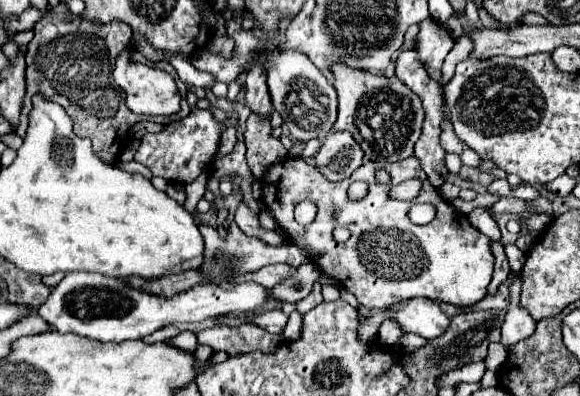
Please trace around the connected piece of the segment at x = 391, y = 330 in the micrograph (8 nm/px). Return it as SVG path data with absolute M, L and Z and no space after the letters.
M385 320L385 322L381 324L381 328L379 328L379 342L385 344L385 346L393 346L393 344L399 340L401 334L403 334L403 332L401 332L401 328L395 326L395 322Z

